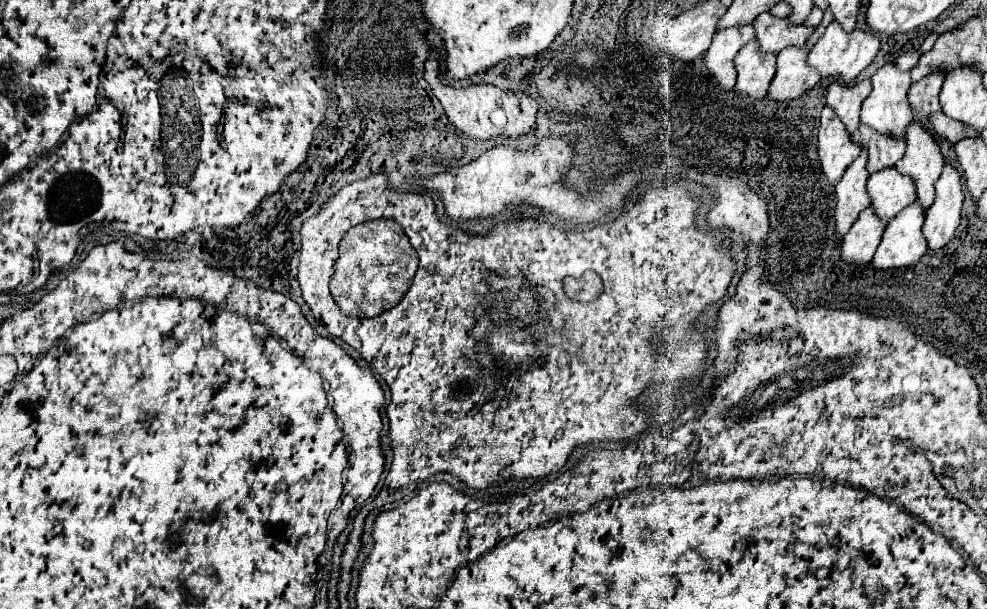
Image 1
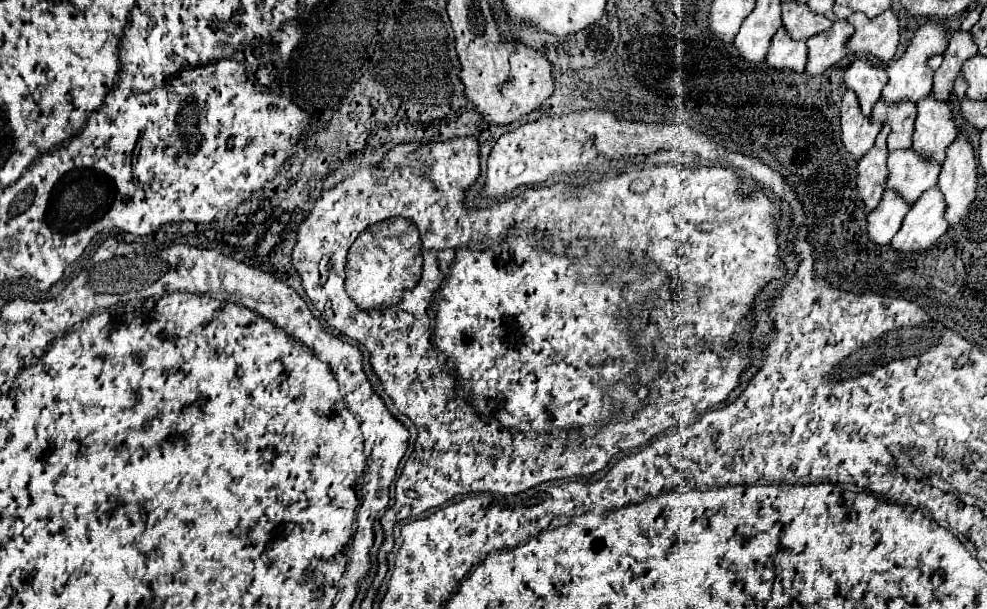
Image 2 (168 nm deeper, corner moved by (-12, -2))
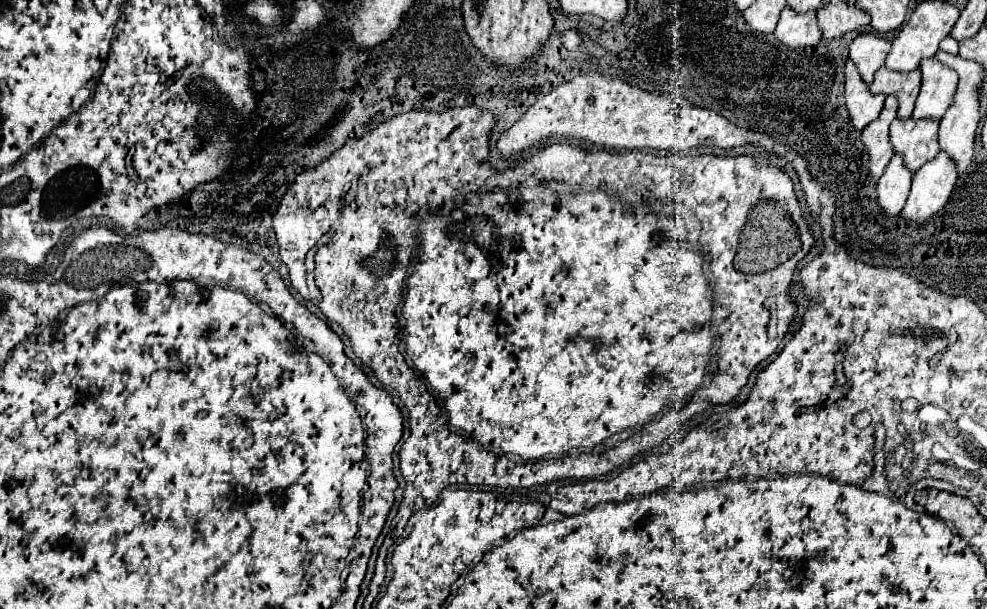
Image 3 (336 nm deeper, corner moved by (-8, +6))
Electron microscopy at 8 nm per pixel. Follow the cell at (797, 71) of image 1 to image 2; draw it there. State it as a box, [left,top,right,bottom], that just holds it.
[806,19,852,75]

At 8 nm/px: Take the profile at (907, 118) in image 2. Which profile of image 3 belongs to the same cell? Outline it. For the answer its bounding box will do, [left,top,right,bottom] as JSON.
[870,67,922,117]

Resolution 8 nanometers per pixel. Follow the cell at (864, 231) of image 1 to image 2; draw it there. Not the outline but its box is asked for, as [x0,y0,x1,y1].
[868,191,910,245]

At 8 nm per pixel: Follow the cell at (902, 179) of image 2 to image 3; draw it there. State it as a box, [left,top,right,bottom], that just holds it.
[890,119,940,171]

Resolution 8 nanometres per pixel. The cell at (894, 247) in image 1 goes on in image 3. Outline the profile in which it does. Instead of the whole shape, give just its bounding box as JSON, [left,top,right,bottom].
[902,151,958,223]

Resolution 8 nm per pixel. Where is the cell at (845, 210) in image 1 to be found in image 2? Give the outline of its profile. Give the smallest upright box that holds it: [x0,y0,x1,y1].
[858,125,890,213]

